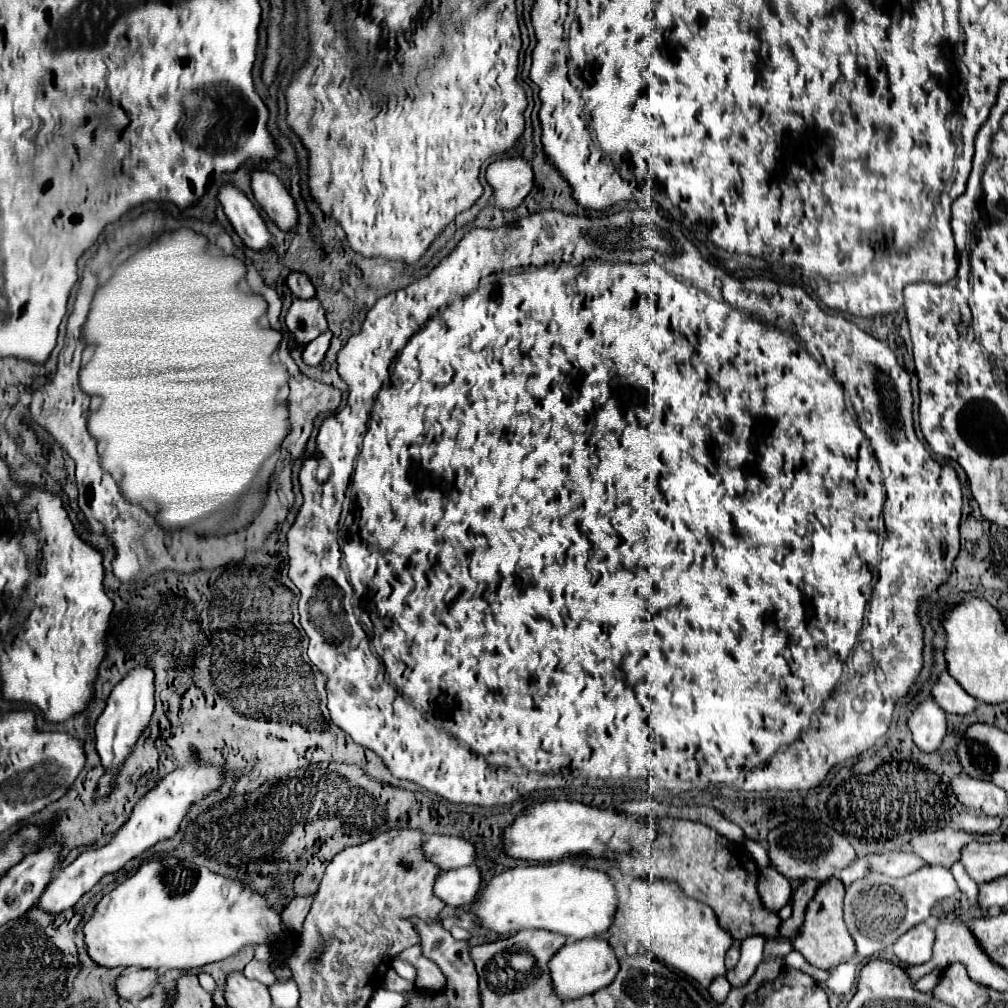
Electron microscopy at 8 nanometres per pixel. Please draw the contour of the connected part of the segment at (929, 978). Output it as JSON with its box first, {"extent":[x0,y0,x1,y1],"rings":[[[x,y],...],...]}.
{"extent":[915,969,943,993],"rings":[[[933,969],[933,971],[927,973],[925,977],[921,977],[921,979],[915,983],[915,989],[923,991],[923,993],[931,993],[933,987],[935,987],[935,985],[939,983],[939,979],[941,979],[941,971],[943,971],[943,969]]]}

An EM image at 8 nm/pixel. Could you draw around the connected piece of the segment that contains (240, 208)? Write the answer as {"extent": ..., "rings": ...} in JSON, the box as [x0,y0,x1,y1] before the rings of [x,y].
{"extent":[219,185,273,251],"rings":[[[223,185],[219,189],[219,203],[231,221],[235,233],[243,239],[243,243],[253,251],[271,249],[273,235],[267,231],[267,225],[253,203],[233,185]]]}

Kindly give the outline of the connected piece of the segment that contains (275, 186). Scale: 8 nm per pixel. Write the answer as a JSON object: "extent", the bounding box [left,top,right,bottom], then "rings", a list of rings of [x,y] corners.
{"extent":[251,171,297,233],"rings":[[[255,171],[251,175],[251,187],[257,203],[281,231],[291,233],[297,229],[295,199],[273,173]]]}

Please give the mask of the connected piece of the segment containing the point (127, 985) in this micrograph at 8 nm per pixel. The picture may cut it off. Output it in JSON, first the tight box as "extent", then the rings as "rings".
{"extent":[117,967,159,1003],"rings":[[[129,967],[117,979],[117,993],[133,1003],[139,1003],[141,999],[153,993],[157,983],[159,983],[157,971],[149,971],[143,967]]]}

